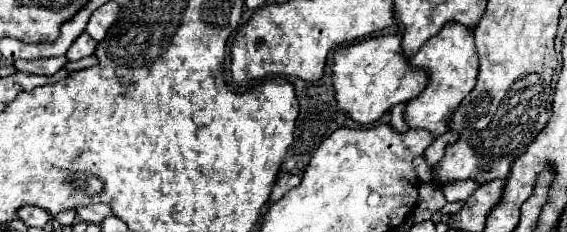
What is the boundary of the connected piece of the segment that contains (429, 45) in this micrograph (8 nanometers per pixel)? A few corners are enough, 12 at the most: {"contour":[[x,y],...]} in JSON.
{"contour":[[447,23],[413,57],[429,83],[405,109],[433,137],[477,83],[473,29]]}

